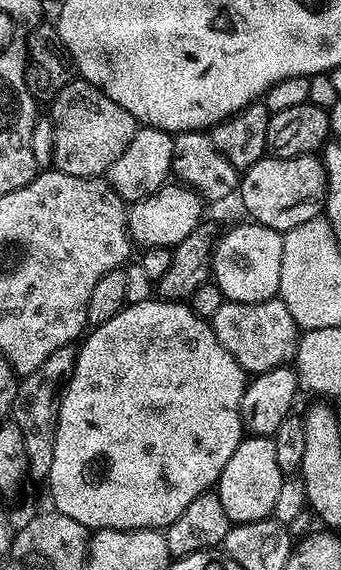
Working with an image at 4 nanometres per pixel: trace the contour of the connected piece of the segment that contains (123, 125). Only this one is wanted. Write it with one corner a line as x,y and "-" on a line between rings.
72,79
68,85
61,87
61,91
55,100
50,102
51,109
51,161
58,172
65,175
77,175
78,177
103,177
108,169
117,163
117,158
133,143
133,135
137,128
137,122
121,103
113,103
109,95
105,95
97,87
93,87
88,81

